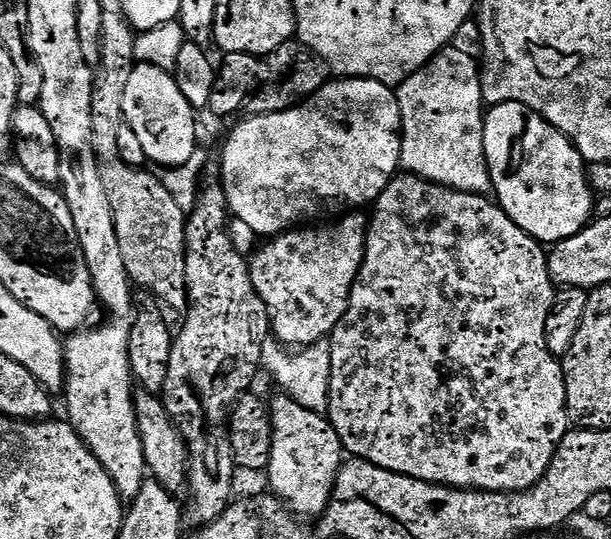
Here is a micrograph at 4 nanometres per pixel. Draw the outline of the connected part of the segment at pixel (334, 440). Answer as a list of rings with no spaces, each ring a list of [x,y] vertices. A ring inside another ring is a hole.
[[[278,393],[275,396],[275,399],[269,400],[268,403],[272,425],[272,449],[270,450],[270,464],[266,466],[264,475],[265,478],[270,478],[269,490],[277,495],[295,516],[321,517],[326,511],[326,506],[330,504],[330,494],[334,491],[338,470],[342,468],[344,462],[342,442],[326,415],[312,413],[312,409],[304,409],[304,405],[300,405],[284,393]]]

